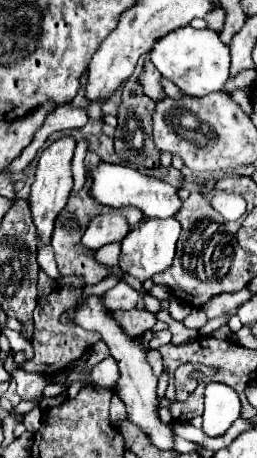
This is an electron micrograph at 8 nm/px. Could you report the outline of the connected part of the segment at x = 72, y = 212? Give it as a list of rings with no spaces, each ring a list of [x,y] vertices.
[[[88,184],[78,192],[78,194],[72,194],[68,198],[68,204],[66,208],[58,214],[56,218],[56,228],[54,228],[54,234],[52,234],[52,248],[54,248],[54,254],[56,254],[56,262],[58,262],[58,268],[60,268],[60,274],[62,276],[72,276],[72,274],[80,274],[84,276],[86,284],[98,284],[100,280],[108,278],[108,276],[116,276],[116,278],[122,278],[122,270],[120,268],[114,268],[110,270],[108,266],[98,266],[98,262],[94,262],[94,252],[86,250],[82,246],[82,234],[88,226],[88,222],[94,218],[94,216],[100,216],[100,214],[108,214],[108,212],[116,212],[116,214],[122,214],[128,224],[136,226],[140,220],[142,220],[142,212],[138,208],[120,208],[120,210],[112,210],[112,208],[104,208],[104,206],[98,206],[88,192]]]

